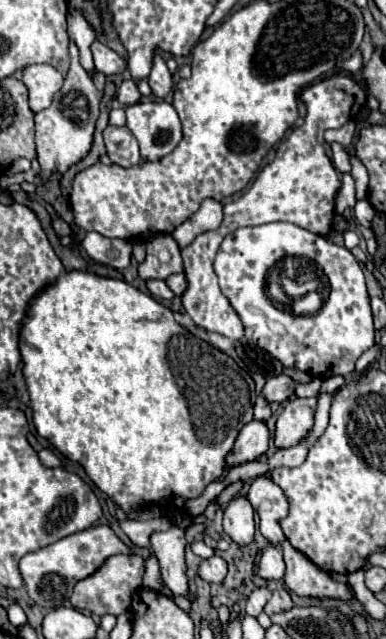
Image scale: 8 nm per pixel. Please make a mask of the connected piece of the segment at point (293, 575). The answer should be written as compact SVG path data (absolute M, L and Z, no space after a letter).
M287 540L283 542L283 558L287 564L285 584L291 592L299 596L319 596L319 598L341 598L349 600L349 586L335 582L327 572L319 570L305 554L295 550Z

